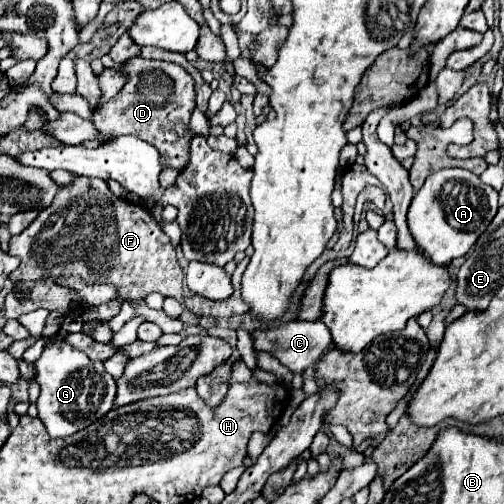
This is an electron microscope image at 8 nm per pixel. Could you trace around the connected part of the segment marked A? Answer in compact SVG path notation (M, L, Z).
M446 168L430 174L424 186L416 192L408 210L408 226L418 248L440 266L464 256L492 222L496 210L498 192L492 186L482 184L476 174L470 174L470 170Z

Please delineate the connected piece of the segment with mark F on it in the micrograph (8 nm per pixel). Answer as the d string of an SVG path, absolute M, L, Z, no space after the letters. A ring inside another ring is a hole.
M82 176L64 186L54 202L22 234L10 238L8 254L20 258L20 268L12 274L18 280L46 278L58 284L70 276L80 276L86 284L116 286L120 300L146 298L150 292L160 292L174 296L194 314L200 310L204 316L230 318L248 312L240 292L234 292L226 302L210 302L200 295L185 298L183 271L160 224L144 206L132 206L128 200L116 198L100 178Z

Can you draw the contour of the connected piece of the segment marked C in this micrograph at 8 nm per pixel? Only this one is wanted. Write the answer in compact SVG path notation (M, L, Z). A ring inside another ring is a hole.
M292 320L292 322L280 324L278 328L254 332L252 336L254 336L254 348L256 350L274 354L284 366L294 372L292 381L294 389L303 387L302 371L307 367L314 366L318 362L318 358L322 358L322 354L326 354L326 350L332 348L332 334L330 334L328 326L324 326L322 320L314 320L314 322Z

